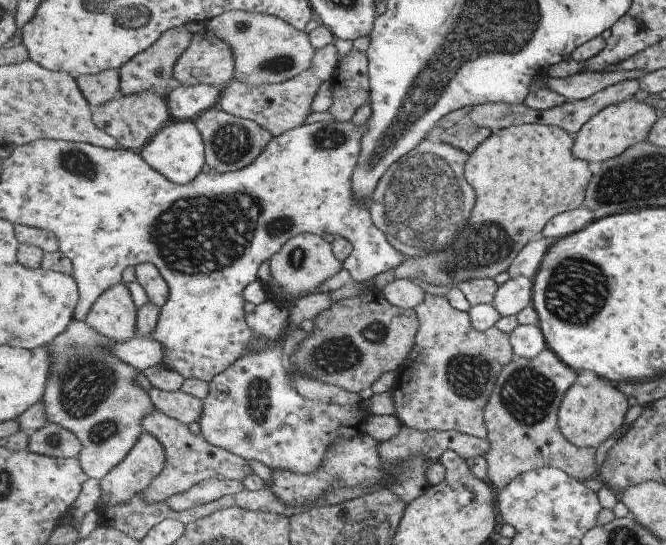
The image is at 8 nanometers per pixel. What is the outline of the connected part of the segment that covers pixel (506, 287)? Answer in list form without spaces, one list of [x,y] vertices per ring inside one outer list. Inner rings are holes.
[[[526,276],[509,279],[496,292],[492,305],[502,317],[518,315],[532,304],[534,299],[534,281]]]

